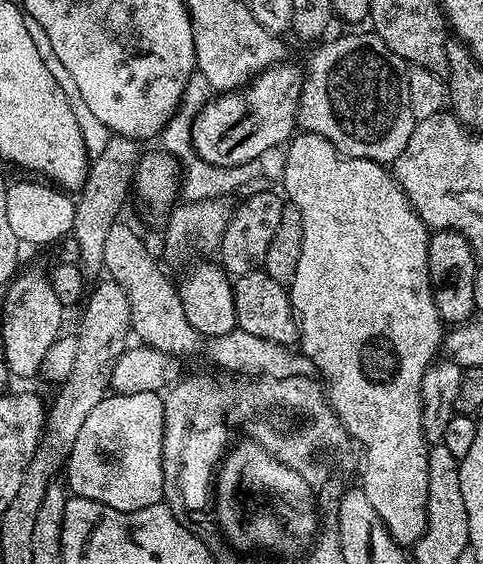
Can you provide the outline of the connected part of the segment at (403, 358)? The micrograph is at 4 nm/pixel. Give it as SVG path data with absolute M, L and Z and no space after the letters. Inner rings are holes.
M301 132L296 135L288 143L285 154L285 190L284 193L289 193L288 201L297 209L303 224L303 236L301 237L301 251L299 252L299 268L295 268L295 276L293 281L289 283L287 289L289 291L289 298L293 302L293 311L296 318L300 323L300 339L299 346L301 346L300 353L306 359L310 358L311 361L317 365L316 373L324 379L324 387L328 390L329 402L334 408L339 420L346 426L346 430L350 437L357 442L363 451L363 465L359 473L359 488L367 496L367 500L371 500L371 508L375 508L375 512L379 512L379 516L383 520L383 524L391 532L393 539L398 542L402 548L412 547L423 536L425 525L427 524L427 468L429 467L429 452L431 449L430 443L425 441L425 433L423 432L423 412L421 411L421 385L423 384L423 376L427 372L427 368L433 365L435 359L438 357L439 351L443 346L443 323L439 312L435 308L435 300L433 299L433 285L429 283L429 235L431 233L428 226L425 225L424 220L415 212L415 208L409 202L409 197L405 194L404 186L397 183L397 179L393 177L392 173L382 163L372 162L366 158L346 158L344 154L340 154L333 145L327 140L323 140L323 136L318 134L311 134L308 132Z

